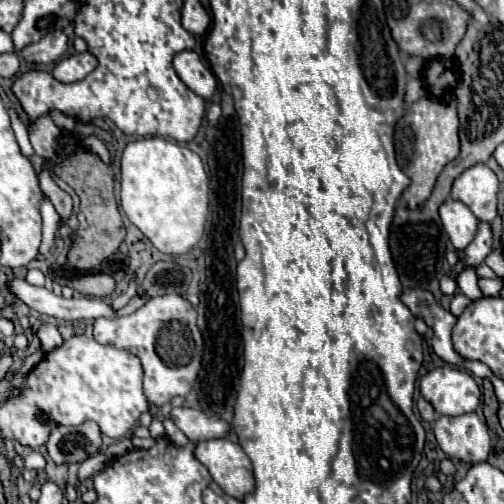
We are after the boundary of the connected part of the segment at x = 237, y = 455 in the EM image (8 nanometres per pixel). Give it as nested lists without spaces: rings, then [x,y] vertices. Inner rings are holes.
[[[229,438],[195,442],[195,458],[229,496],[243,500],[245,494],[253,492],[251,460],[237,442]]]

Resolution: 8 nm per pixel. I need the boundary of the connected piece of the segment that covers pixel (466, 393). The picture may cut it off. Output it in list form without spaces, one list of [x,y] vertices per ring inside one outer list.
[[[441,366],[427,372],[419,382],[419,390],[435,412],[445,416],[475,412],[480,404],[481,392],[471,374],[451,366]]]

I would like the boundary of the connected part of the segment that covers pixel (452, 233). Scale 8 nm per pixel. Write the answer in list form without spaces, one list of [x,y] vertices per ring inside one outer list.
[[[451,198],[439,208],[439,214],[441,214],[441,222],[443,222],[445,232],[449,234],[451,244],[455,246],[455,250],[463,252],[465,246],[473,242],[479,220],[471,214],[471,210],[465,204]]]

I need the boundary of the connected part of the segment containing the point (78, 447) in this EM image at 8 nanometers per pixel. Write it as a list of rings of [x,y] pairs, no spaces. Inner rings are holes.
[[[85,422],[81,426],[59,426],[51,432],[47,442],[49,458],[61,466],[71,462],[83,462],[103,446],[97,422]]]

